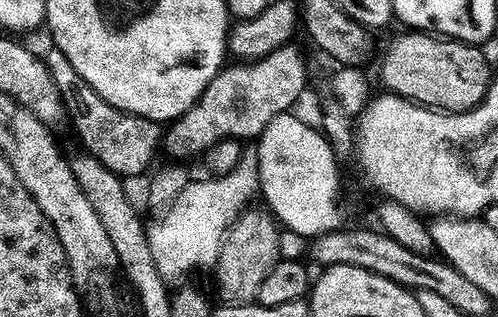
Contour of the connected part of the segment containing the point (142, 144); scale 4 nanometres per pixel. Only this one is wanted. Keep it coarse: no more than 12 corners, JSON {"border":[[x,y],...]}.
{"border":[[61,51],[46,55],[90,155],[136,177],[163,146],[159,124],[110,106]]}

